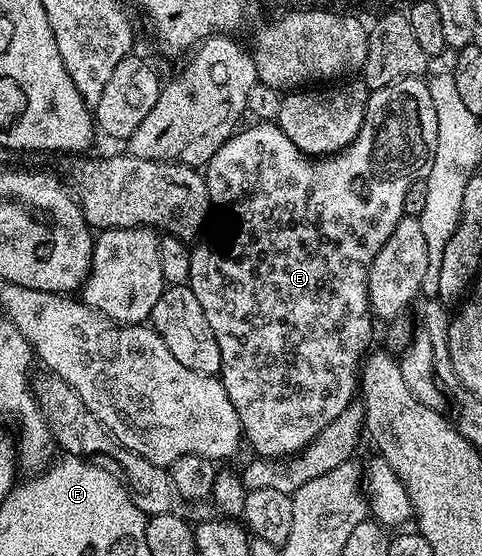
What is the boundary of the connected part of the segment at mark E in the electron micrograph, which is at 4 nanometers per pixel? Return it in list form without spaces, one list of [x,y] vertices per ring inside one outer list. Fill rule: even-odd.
[[[411,76],[405,80],[394,82],[385,88],[375,89],[368,97],[368,109],[364,115],[362,126],[348,148],[327,158],[307,156],[275,122],[256,122],[253,128],[241,127],[232,133],[232,137],[220,147],[218,154],[210,158],[202,175],[208,193],[212,199],[212,208],[220,215],[220,237],[213,244],[200,244],[191,249],[189,258],[190,287],[198,298],[199,305],[205,311],[214,338],[218,340],[221,351],[221,366],[218,378],[224,384],[230,402],[234,402],[234,410],[238,410],[238,418],[246,444],[253,448],[260,458],[279,460],[285,456],[293,456],[301,452],[315,436],[322,434],[346,406],[353,403],[358,392],[360,369],[364,357],[369,351],[368,343],[372,340],[372,323],[374,317],[370,298],[368,297],[368,271],[382,246],[394,234],[398,222],[404,217],[406,190],[427,173],[434,150],[438,146],[438,114],[434,114],[434,101],[430,99],[430,90],[423,79]]]

